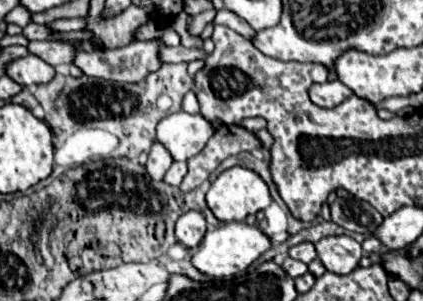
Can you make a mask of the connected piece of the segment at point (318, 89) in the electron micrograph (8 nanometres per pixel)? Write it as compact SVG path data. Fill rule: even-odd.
M327 81L327 83L313 83L309 97L315 105L319 107L337 107L339 103L343 103L347 97L351 97L353 91L349 87L345 87L339 81Z

